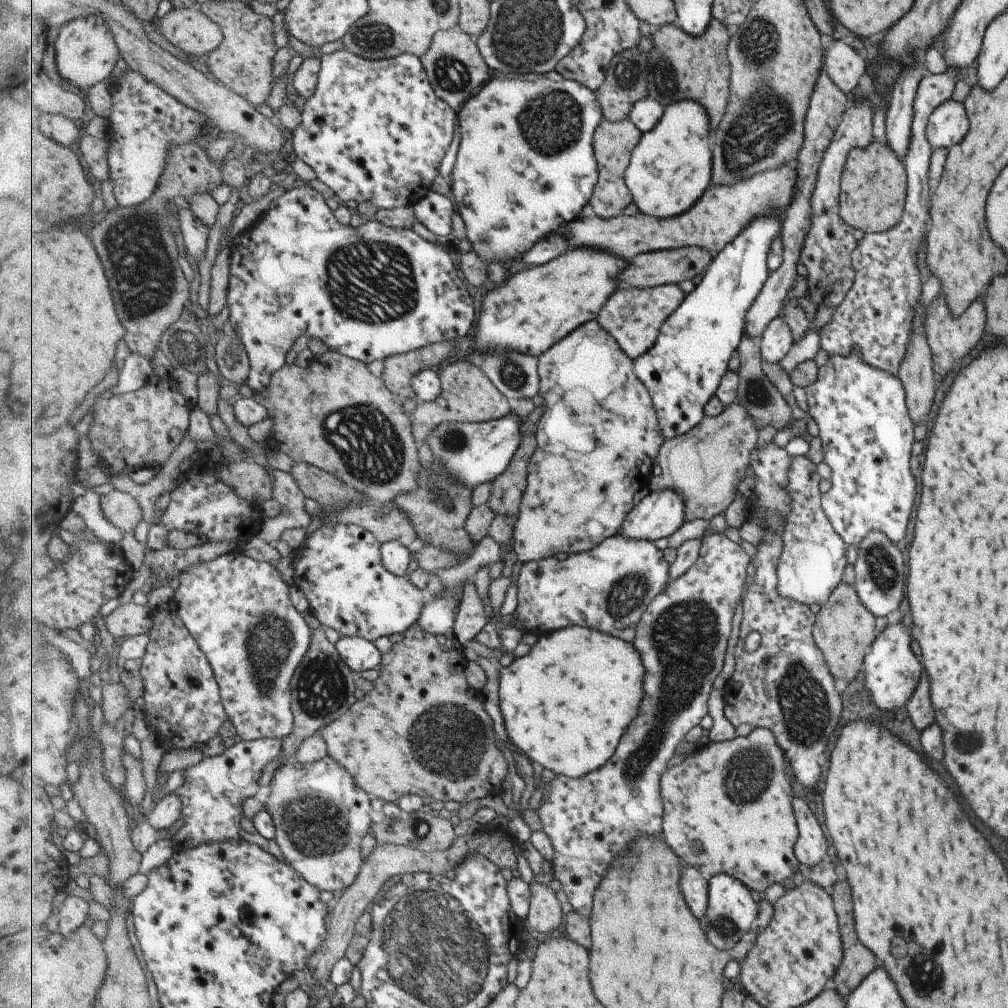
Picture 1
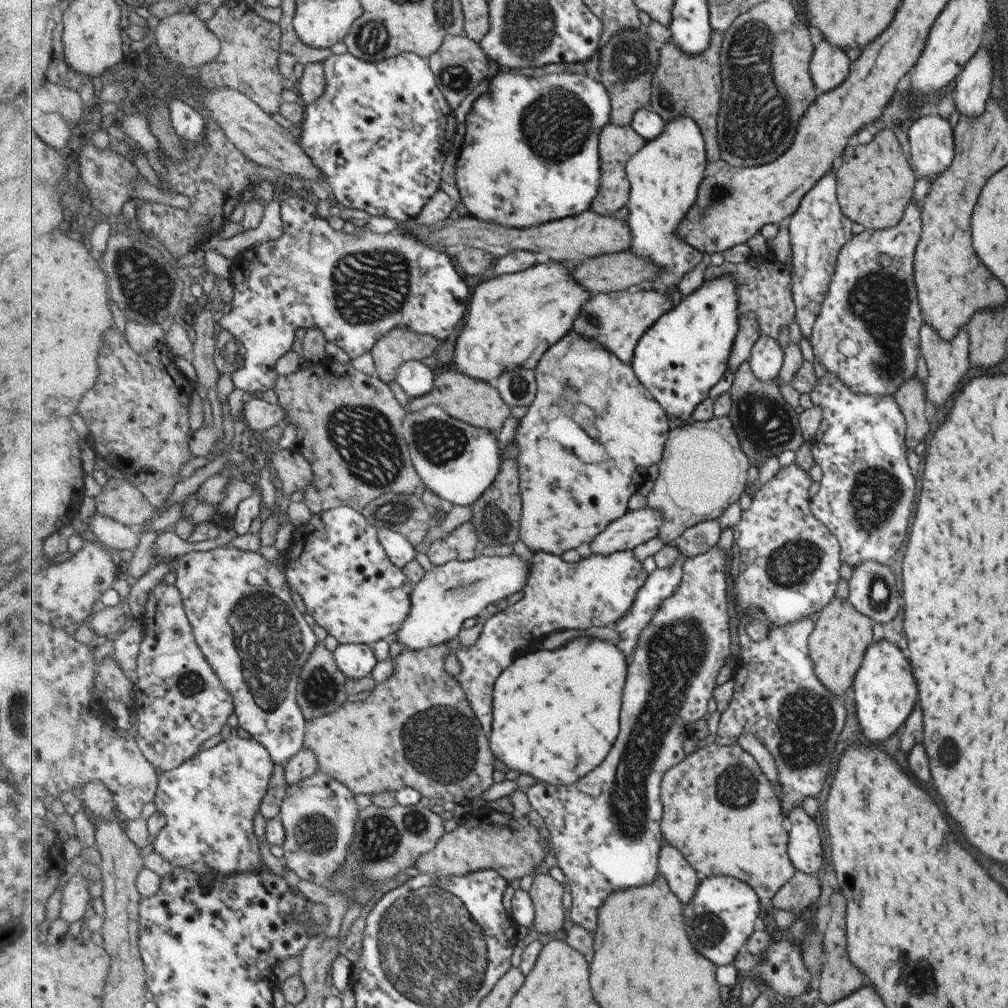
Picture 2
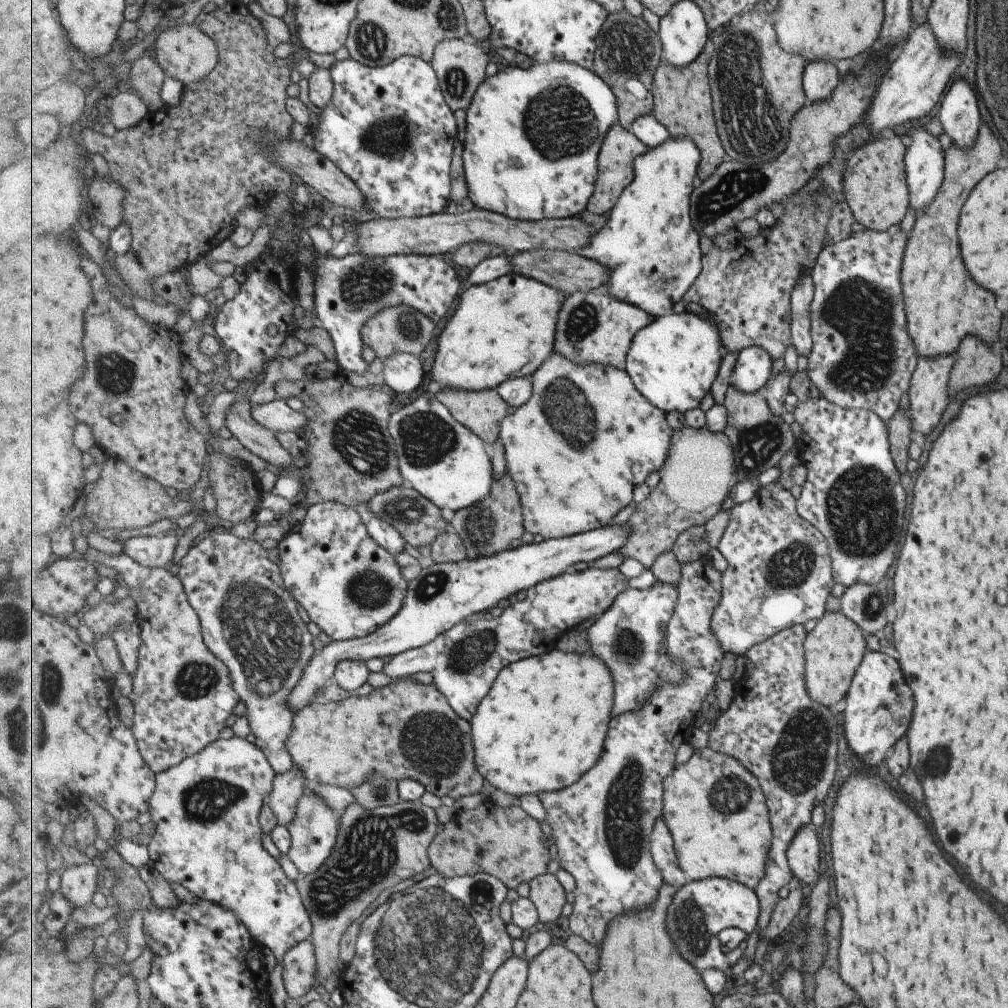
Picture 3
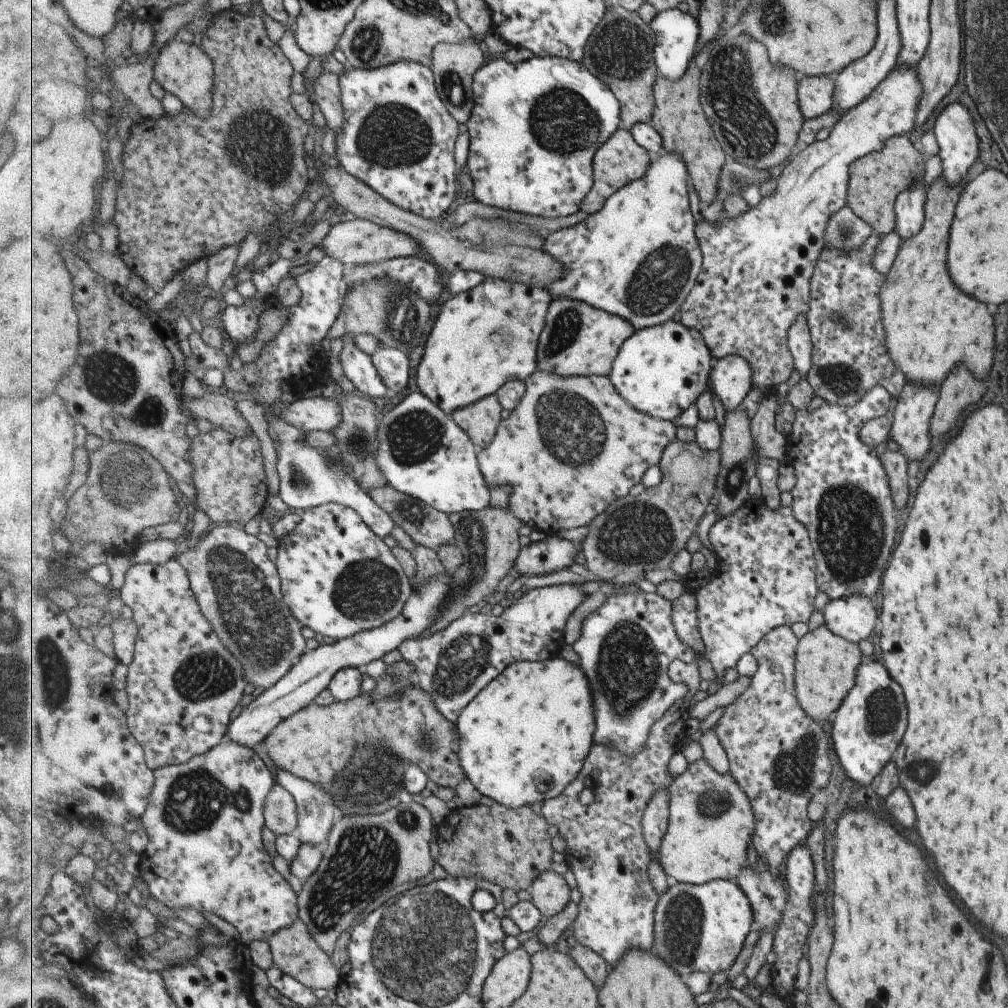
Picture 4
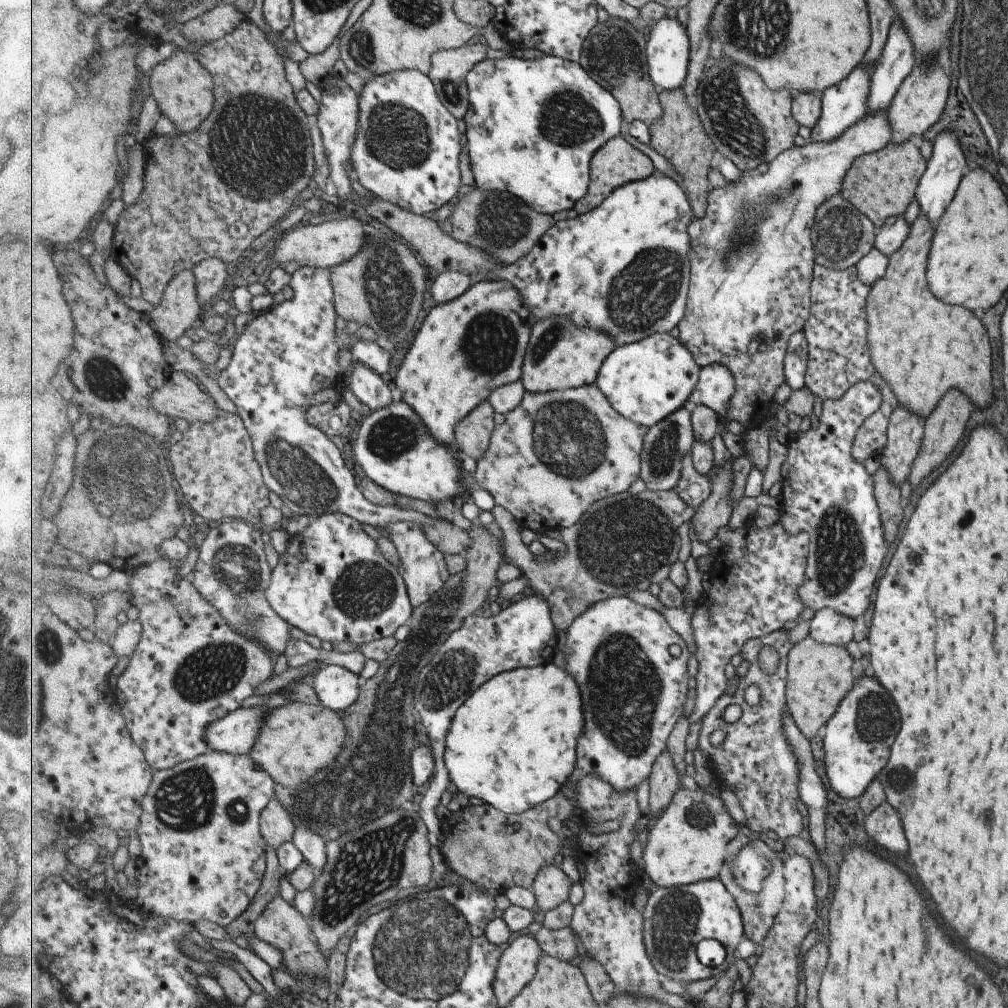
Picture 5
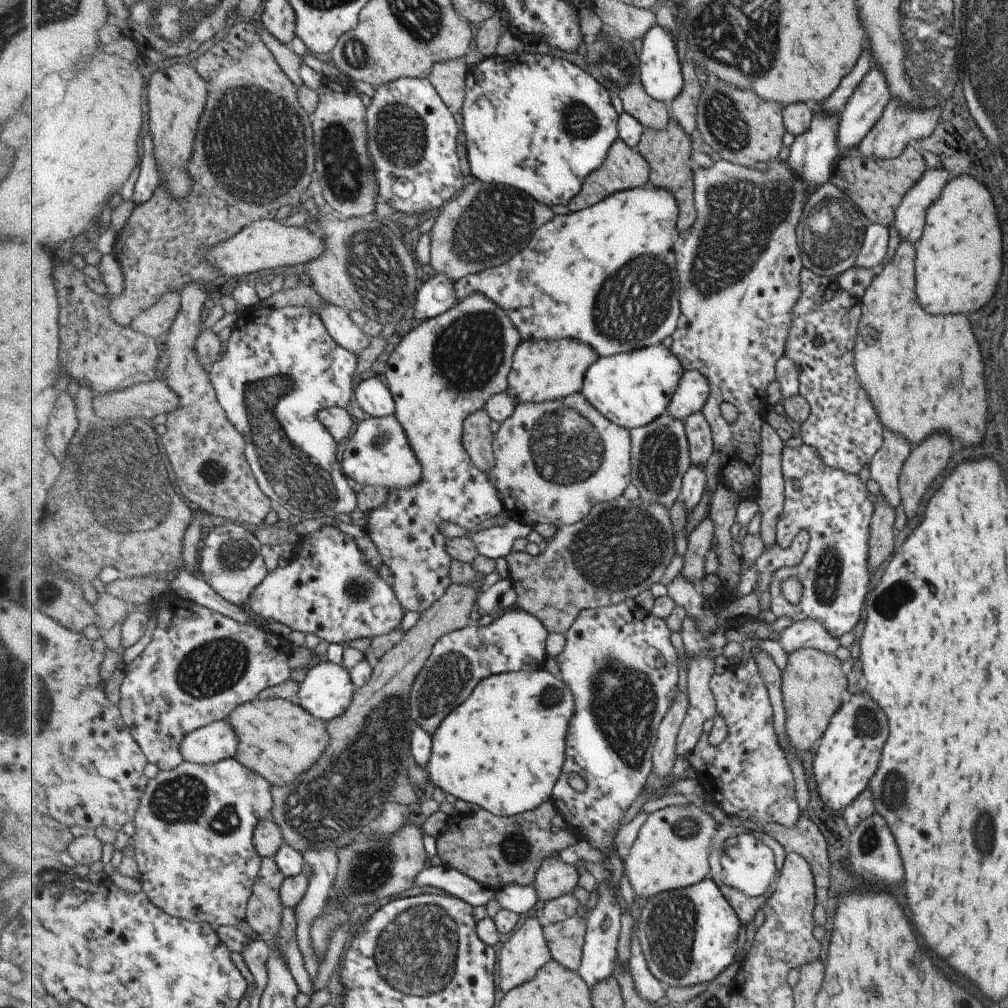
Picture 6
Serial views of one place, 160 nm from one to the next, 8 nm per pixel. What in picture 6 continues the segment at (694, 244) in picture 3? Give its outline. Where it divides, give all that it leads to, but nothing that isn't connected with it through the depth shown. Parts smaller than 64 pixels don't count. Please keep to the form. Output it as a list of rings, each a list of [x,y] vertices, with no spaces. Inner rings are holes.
[[[649,183],[644,187],[624,190],[605,198],[592,207],[582,211],[571,212],[565,216],[553,218],[553,222],[545,224],[537,230],[529,246],[516,254],[508,263],[498,267],[488,268],[480,273],[475,273],[456,281],[458,300],[473,293],[483,293],[493,299],[513,319],[516,327],[520,329],[522,340],[549,340],[549,339],[579,339],[590,344],[598,353],[599,357],[610,357],[619,353],[638,351],[645,347],[653,347],[656,344],[670,342],[672,334],[677,330],[678,320],[682,313],[680,294],[682,289],[681,279],[676,264],[676,242],[680,237],[678,218],[680,217],[680,204],[673,194],[666,188],[656,187]]]

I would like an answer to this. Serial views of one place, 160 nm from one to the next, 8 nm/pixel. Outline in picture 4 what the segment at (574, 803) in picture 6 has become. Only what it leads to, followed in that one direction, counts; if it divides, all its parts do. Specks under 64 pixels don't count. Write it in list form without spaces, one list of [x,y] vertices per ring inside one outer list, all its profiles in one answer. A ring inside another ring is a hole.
[[[658,592],[612,593],[603,605],[584,619],[581,636],[573,646],[581,656],[581,666],[593,684],[593,698],[597,704],[595,742],[621,749],[629,756],[640,754],[647,746],[654,724],[663,719],[667,710],[689,692],[687,684],[675,683],[667,674],[673,660],[694,660],[696,656],[696,652],[677,634],[674,604]]]

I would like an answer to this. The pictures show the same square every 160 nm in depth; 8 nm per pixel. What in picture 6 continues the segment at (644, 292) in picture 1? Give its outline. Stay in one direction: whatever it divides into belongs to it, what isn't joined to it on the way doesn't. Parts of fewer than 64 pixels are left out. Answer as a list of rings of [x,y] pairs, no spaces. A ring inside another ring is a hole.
[[[579,339],[523,340],[514,356],[507,391],[516,404],[564,399],[583,390],[589,367],[599,358],[590,344]]]

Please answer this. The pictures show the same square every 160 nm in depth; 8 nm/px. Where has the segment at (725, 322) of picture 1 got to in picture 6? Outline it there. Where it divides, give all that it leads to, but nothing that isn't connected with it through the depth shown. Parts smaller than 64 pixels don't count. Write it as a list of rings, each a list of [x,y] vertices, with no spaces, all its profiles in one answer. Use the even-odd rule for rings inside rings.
[[[663,342],[638,351],[629,351],[599,358],[595,364],[589,367],[582,393],[602,415],[605,415],[615,424],[620,424],[632,430],[635,427],[644,427],[668,412],[669,405],[676,390],[680,387],[685,371],[687,370],[684,364],[677,355],[674,355],[670,343]]]

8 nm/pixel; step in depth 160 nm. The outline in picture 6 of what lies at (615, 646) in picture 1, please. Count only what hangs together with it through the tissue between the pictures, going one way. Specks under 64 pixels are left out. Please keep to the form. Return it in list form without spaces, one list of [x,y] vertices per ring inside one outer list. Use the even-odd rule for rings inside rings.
[[[545,669],[511,671],[482,680],[473,694],[457,707],[434,734],[429,778],[435,786],[455,798],[478,804],[494,815],[510,817],[535,810],[551,800],[568,758],[567,732],[576,715],[572,688]]]

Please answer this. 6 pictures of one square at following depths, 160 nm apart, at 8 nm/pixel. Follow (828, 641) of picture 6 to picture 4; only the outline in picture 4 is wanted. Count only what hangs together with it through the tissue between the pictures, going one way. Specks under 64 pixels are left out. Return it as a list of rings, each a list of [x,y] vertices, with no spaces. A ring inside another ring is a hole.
[[[863,595],[830,600],[822,608],[822,612],[824,625],[833,634],[852,643],[869,637],[877,620],[873,602]]]

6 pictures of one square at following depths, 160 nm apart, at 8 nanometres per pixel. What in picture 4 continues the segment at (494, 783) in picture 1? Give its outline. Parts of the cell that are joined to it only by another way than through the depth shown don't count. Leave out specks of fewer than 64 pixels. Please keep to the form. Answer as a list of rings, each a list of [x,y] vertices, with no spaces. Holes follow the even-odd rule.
[[[419,684],[409,687],[406,691],[386,696],[384,699],[378,699],[371,693],[362,693],[357,698],[345,702],[335,700],[326,706],[311,703],[281,722],[264,743],[268,756],[277,769],[284,768],[298,777],[306,778],[321,786],[330,786],[353,760],[357,749],[364,745],[376,745],[388,749],[405,763],[405,766],[419,765],[428,778],[438,786],[457,788],[467,776],[460,761],[461,735],[458,724],[445,718],[437,708],[433,696],[428,695]]]

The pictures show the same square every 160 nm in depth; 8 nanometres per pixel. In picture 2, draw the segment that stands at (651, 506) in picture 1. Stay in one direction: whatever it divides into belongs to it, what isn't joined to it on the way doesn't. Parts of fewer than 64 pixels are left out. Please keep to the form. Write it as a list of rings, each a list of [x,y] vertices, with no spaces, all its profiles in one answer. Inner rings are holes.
[[[646,505],[640,509],[626,511],[589,545],[591,554],[607,556],[645,544],[651,538],[660,536],[665,521],[662,508]]]

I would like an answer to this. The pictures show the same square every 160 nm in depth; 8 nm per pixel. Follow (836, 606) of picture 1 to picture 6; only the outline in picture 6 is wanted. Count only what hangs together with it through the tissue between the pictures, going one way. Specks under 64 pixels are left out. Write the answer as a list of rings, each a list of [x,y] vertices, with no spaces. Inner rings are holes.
[[[812,648],[797,649],[788,654],[787,666],[782,674],[782,691],[789,742],[797,754],[815,747],[833,710],[841,706],[841,692],[845,686],[845,676],[835,655]]]

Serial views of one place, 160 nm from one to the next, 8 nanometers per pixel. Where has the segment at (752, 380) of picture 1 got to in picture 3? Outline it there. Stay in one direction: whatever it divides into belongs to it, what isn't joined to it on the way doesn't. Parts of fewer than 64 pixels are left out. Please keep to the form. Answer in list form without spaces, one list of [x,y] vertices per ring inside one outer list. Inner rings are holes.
[[[731,385],[725,404],[728,408],[728,425],[724,432],[734,446],[740,481],[745,478],[759,477],[763,470],[771,468],[772,464],[780,463],[795,446],[789,424],[783,420],[783,416],[774,413],[764,391],[746,393],[735,385]]]

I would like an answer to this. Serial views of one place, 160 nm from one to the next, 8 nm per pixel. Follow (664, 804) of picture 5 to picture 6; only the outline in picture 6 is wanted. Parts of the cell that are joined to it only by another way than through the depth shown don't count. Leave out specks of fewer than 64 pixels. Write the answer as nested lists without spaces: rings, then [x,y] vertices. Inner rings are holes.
[[[678,691],[678,696],[673,701],[664,722],[661,723],[654,750],[653,768],[654,773],[659,778],[667,778],[675,772],[678,736],[685,717],[688,715],[689,705],[688,693],[679,693]]]

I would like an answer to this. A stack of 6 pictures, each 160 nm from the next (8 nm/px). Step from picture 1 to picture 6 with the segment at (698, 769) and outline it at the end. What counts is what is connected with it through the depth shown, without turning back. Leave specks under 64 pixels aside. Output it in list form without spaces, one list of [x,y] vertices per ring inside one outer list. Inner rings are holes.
[[[694,803],[670,805],[647,816],[624,860],[624,872],[635,895],[649,899],[665,891],[693,886],[710,877],[710,856],[720,826],[711,814]]]

